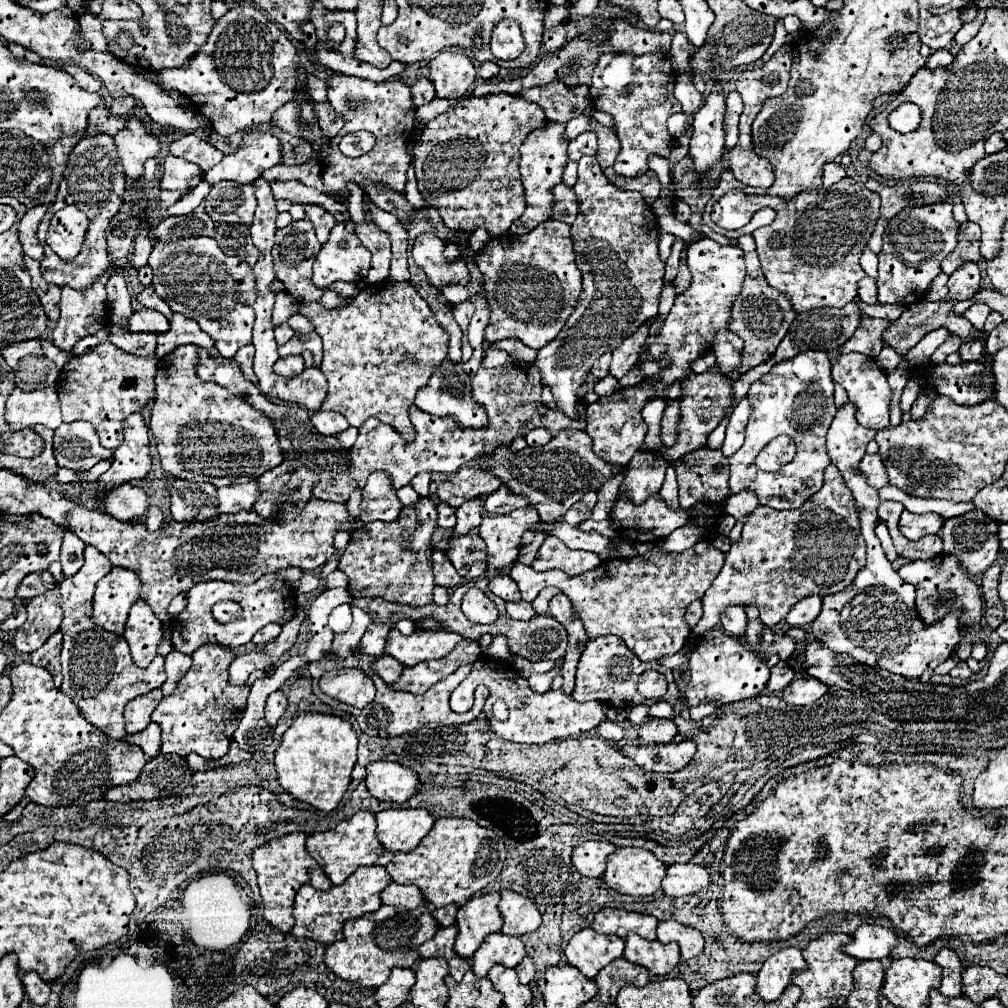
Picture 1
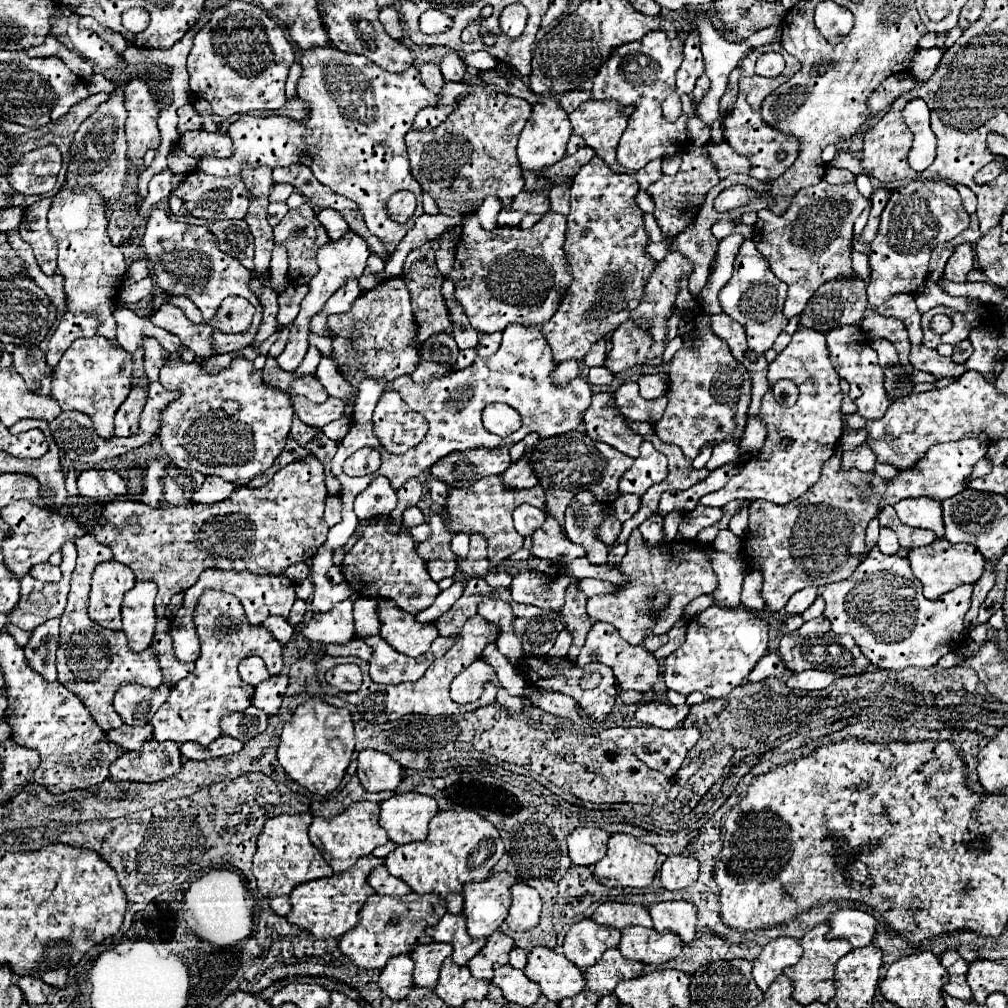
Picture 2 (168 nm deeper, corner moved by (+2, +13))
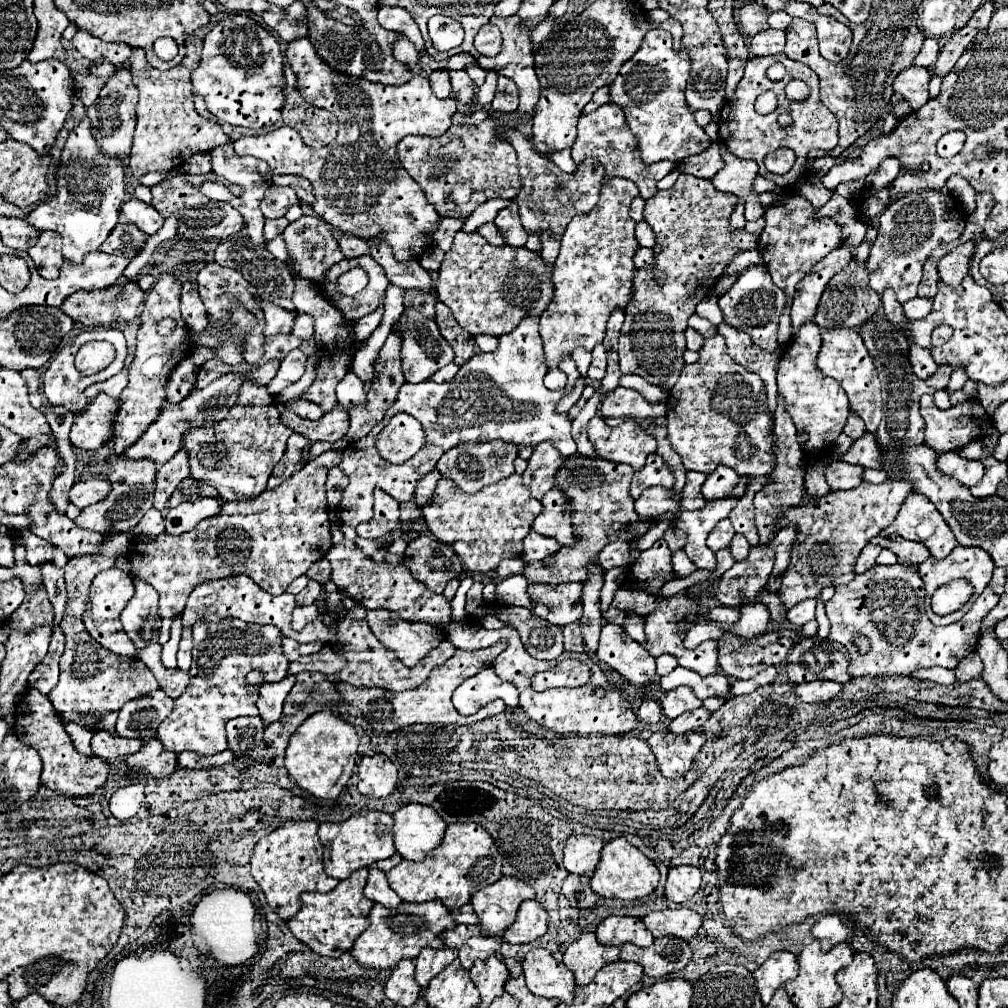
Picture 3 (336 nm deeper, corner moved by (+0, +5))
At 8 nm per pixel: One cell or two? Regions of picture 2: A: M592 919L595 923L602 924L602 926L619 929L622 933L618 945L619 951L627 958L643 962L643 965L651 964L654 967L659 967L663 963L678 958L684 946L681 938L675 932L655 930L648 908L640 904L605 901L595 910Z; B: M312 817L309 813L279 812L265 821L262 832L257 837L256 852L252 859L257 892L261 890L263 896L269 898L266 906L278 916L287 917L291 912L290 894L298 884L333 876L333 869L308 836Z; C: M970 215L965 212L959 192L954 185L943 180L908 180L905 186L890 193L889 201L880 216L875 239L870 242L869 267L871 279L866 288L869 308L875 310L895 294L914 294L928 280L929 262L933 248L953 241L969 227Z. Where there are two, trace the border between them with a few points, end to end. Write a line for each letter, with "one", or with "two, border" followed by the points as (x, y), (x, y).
A: two, border (653, 928), (642, 925), (629, 925), (620, 930)
B: one
C: one

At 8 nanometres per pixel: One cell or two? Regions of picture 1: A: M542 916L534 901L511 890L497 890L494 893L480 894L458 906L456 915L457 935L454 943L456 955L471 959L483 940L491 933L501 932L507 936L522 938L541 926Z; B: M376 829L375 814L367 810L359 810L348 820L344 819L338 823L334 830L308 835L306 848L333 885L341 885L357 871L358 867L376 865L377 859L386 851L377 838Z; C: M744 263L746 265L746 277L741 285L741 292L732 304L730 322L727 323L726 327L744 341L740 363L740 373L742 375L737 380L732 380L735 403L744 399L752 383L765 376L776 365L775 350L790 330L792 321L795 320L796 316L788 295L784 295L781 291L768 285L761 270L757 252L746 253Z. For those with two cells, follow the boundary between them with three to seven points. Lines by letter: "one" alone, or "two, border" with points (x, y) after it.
A: two, border (500, 890), (497, 906), (503, 919), (500, 931)
B: one
C: two, border (773, 356), (757, 365), (742, 373)

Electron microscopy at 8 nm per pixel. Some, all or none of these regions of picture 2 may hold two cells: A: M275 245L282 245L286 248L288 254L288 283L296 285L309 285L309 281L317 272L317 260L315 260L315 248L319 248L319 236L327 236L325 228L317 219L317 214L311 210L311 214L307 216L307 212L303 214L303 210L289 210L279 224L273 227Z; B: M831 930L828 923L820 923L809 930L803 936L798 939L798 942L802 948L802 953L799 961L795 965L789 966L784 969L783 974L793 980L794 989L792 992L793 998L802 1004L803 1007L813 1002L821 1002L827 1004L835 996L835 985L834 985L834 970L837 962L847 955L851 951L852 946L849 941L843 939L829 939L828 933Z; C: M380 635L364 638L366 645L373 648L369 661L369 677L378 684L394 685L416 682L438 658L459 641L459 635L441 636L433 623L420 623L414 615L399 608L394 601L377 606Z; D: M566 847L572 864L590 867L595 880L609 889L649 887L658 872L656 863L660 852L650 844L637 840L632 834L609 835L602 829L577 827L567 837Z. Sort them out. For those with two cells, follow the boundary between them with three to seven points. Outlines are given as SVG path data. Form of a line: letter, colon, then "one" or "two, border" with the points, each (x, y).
A: one
B: one
C: two, border (379, 635), (395, 649), (411, 656), (420, 655), (427, 651), (431, 643), (439, 636)
D: two, border (610, 835), (606, 841), (604, 856), (591, 868)

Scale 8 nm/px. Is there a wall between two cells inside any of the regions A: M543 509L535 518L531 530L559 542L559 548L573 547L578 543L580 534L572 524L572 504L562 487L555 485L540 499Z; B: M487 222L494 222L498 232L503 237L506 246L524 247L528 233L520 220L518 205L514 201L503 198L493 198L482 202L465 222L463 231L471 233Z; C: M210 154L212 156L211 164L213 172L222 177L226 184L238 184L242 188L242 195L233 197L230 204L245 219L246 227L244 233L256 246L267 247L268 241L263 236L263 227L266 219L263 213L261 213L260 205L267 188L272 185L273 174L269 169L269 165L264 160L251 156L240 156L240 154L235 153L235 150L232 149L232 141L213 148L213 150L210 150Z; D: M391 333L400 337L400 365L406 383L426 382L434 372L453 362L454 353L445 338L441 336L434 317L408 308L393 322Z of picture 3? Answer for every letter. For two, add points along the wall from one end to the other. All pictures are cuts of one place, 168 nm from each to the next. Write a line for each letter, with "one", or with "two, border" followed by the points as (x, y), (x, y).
A: one
B: two, border (512, 202), (496, 215), (494, 221)
C: one
D: one

